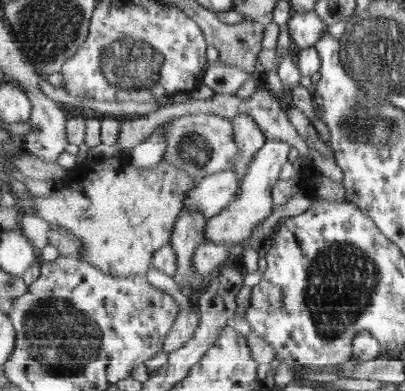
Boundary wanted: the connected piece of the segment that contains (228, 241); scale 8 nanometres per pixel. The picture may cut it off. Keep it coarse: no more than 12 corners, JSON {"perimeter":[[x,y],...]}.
{"perimeter":[[268,139],[234,201],[206,223],[218,246],[248,240],[274,210],[290,146]]}

